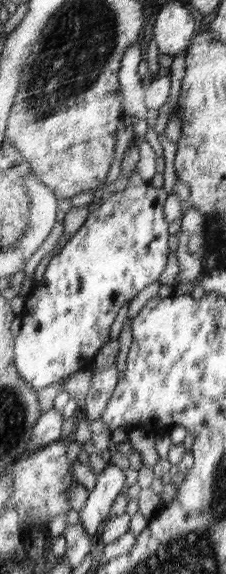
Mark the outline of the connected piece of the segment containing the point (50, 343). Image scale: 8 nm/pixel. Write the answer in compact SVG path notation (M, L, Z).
M137 164L130 170L124 170L124 174L128 176L126 188L119 192L101 196L100 206L88 213L84 226L62 248L58 249L58 253L48 262L42 280L34 283L31 291L27 294L27 302L23 303L23 312L19 316L16 364L18 375L21 376L24 383L32 386L36 391L45 389L47 386L61 384L79 371L93 371L95 362L98 362L98 354L102 354L102 350L106 350L106 343L114 342L110 340L110 331L114 330L114 322L118 322L118 311L126 306L126 302L134 302L134 298L138 298L138 294L142 294L142 290L146 290L146 286L154 286L154 282L161 282L161 274L165 273L165 266L168 264L171 252L170 238L174 238L174 234L170 234L170 222L166 222L162 208L164 208L164 202L170 196L170 190L165 190L162 186L154 187L154 181L146 178L146 174L142 174L142 166L137 166Z

